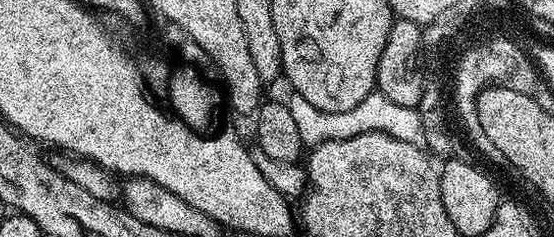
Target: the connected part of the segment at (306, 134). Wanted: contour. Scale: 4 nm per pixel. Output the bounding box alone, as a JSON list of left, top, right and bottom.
[287,92,425,147]

